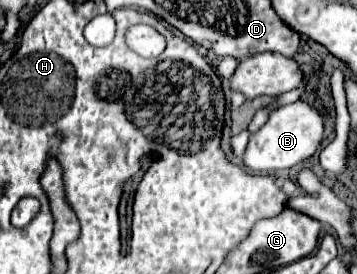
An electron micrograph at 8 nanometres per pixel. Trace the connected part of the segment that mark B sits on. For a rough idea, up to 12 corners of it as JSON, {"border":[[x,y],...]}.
{"border":[[305,100],[271,112],[243,162],[277,172],[307,162],[325,120]]}

